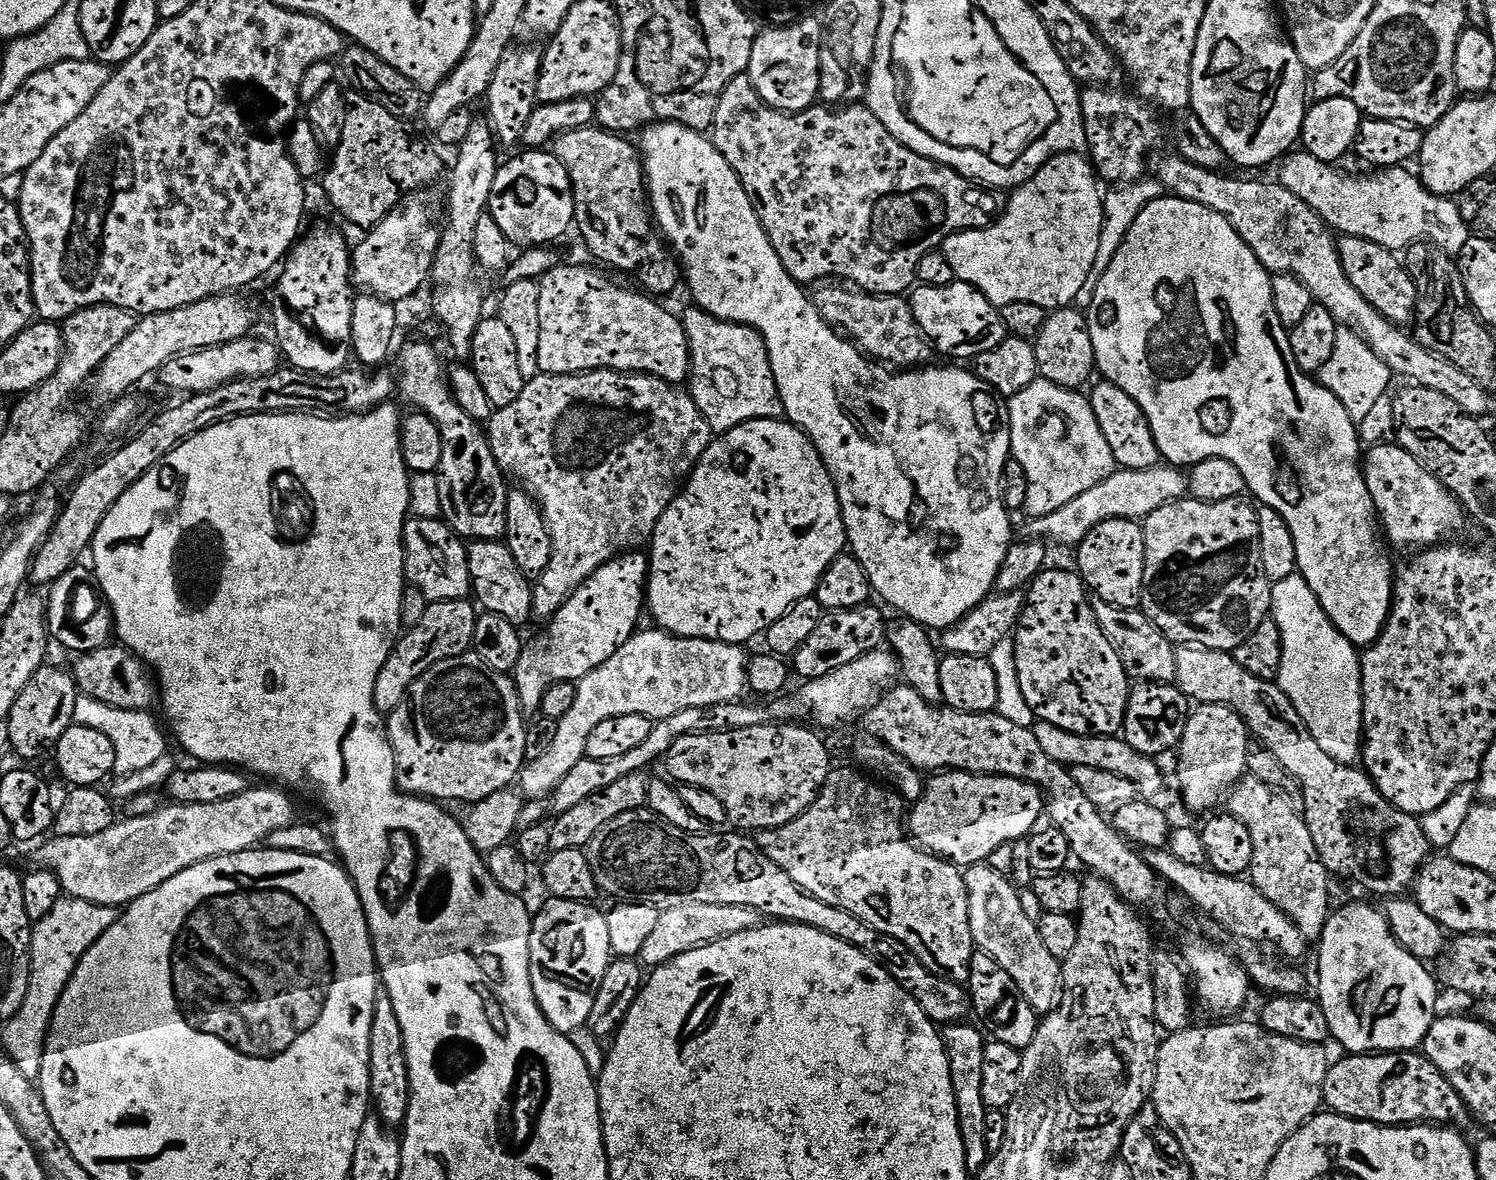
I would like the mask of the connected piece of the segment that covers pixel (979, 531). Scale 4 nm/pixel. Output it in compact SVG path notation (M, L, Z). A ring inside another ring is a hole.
M657 122L651 125L644 134L642 159L648 202L655 227L661 236L670 241L671 247L682 265L682 276L686 281L686 288L688 284L693 298L696 299L693 300L695 307L702 309L703 312L709 312L719 320L729 320L735 324L749 324L751 328L760 333L760 337L766 342L783 415L812 439L826 470L831 474L834 486L838 490L838 502L842 506L842 518L848 535L848 548L851 555L855 556L858 562L862 562L872 583L873 593L877 597L881 596L890 607L897 608L901 617L912 620L916 624L922 624L929 630L952 628L958 621L970 615L979 604L993 595L996 579L1000 577L1000 568L1004 564L1008 548L1014 543L1013 517L1004 504L1004 471L1012 454L1012 435L1008 426L1008 414L976 414L974 412L976 398L980 402L982 394L980 394L978 384L974 382L975 371L964 369L967 367L917 366L911 370L893 370L861 352L851 340L828 325L817 310L815 303L809 297L808 300L804 297L805 289L797 284L794 278L790 278L790 274L782 266L782 258L778 258L774 246L770 246L770 238L764 227L761 226L758 214L754 210L742 182L736 176L730 162L726 162L726 158L722 158L722 154L716 149L716 145L712 143L711 139L707 135L695 132L692 128L684 128L680 124L667 122ZM934 416L940 418L942 422L946 422L946 424L938 426L940 436L944 440L942 442L944 448L934 448Z

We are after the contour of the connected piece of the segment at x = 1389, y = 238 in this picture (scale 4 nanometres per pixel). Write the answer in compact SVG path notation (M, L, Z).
M1293 150L1279 161L1279 168L1279 184L1290 190L1290 194L1298 194L1298 198L1302 198L1302 202L1306 202L1306 206L1317 212L1337 233L1378 242L1378 246L1397 254L1403 253L1411 244L1437 244L1453 258L1459 257L1470 239L1468 224L1462 222L1459 203L1429 192L1419 175L1407 167L1368 174L1372 176L1351 176L1348 172L1339 172L1339 167L1314 158L1314 154Z

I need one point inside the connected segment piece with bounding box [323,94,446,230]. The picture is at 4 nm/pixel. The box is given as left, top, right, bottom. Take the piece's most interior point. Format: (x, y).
(378, 160)

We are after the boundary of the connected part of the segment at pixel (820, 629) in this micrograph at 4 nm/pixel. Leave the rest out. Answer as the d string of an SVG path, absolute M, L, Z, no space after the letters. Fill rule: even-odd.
M873 606L863 610L838 610L837 612L825 611L822 622L812 631L808 641L801 646L790 658L790 668L793 673L800 675L801 681L822 678L842 666L850 666L867 652L875 652L885 643L886 627L884 616Z

